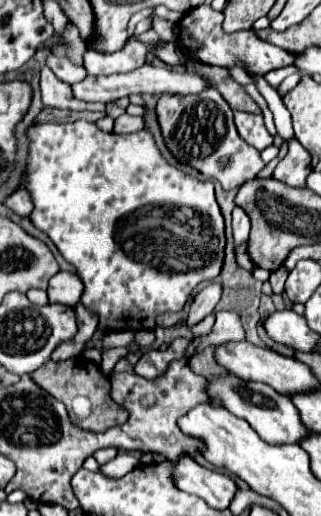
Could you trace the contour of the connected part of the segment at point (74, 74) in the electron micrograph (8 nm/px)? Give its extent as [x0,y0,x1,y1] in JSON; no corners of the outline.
[46,55,88,85]

